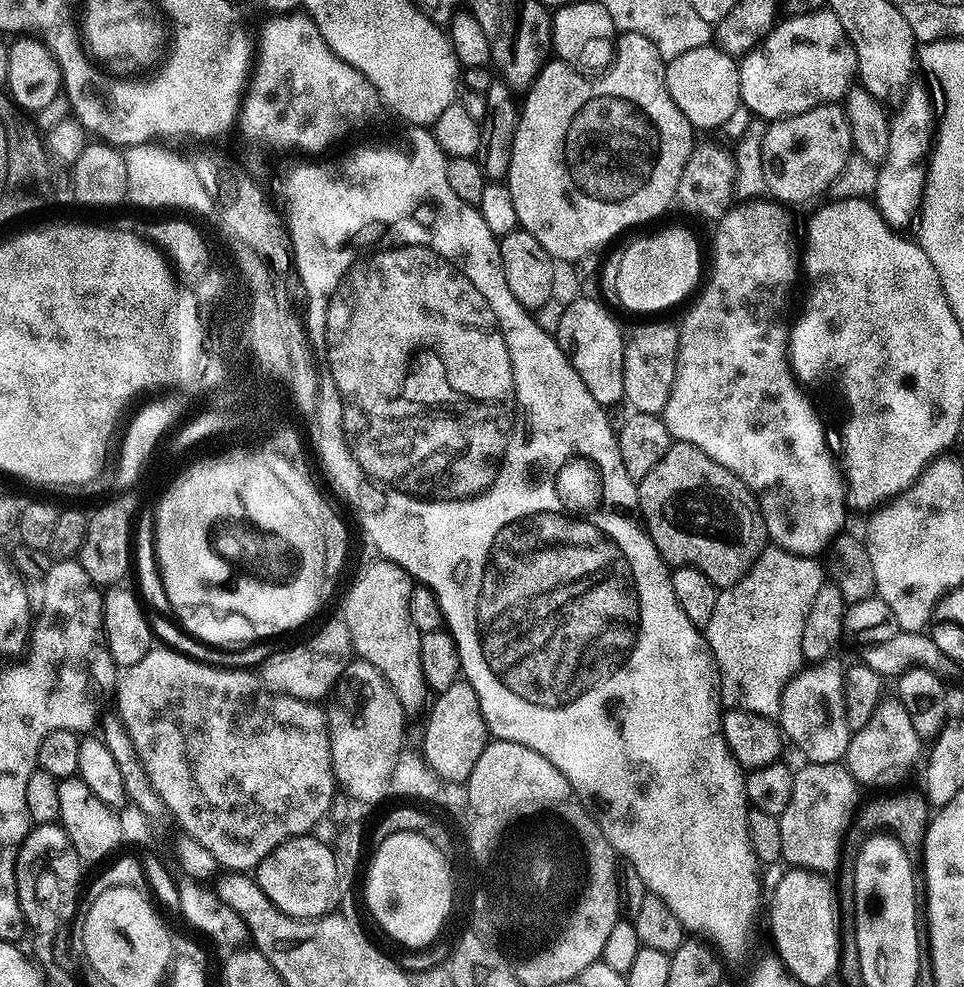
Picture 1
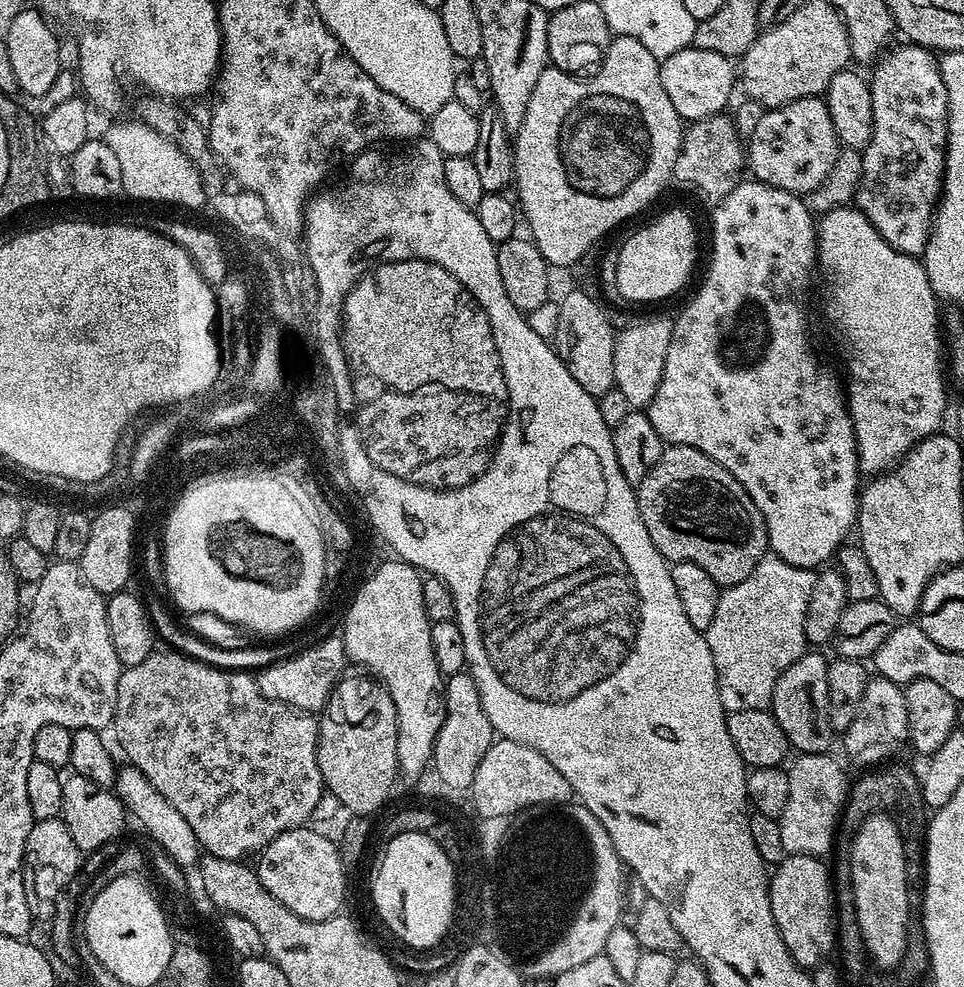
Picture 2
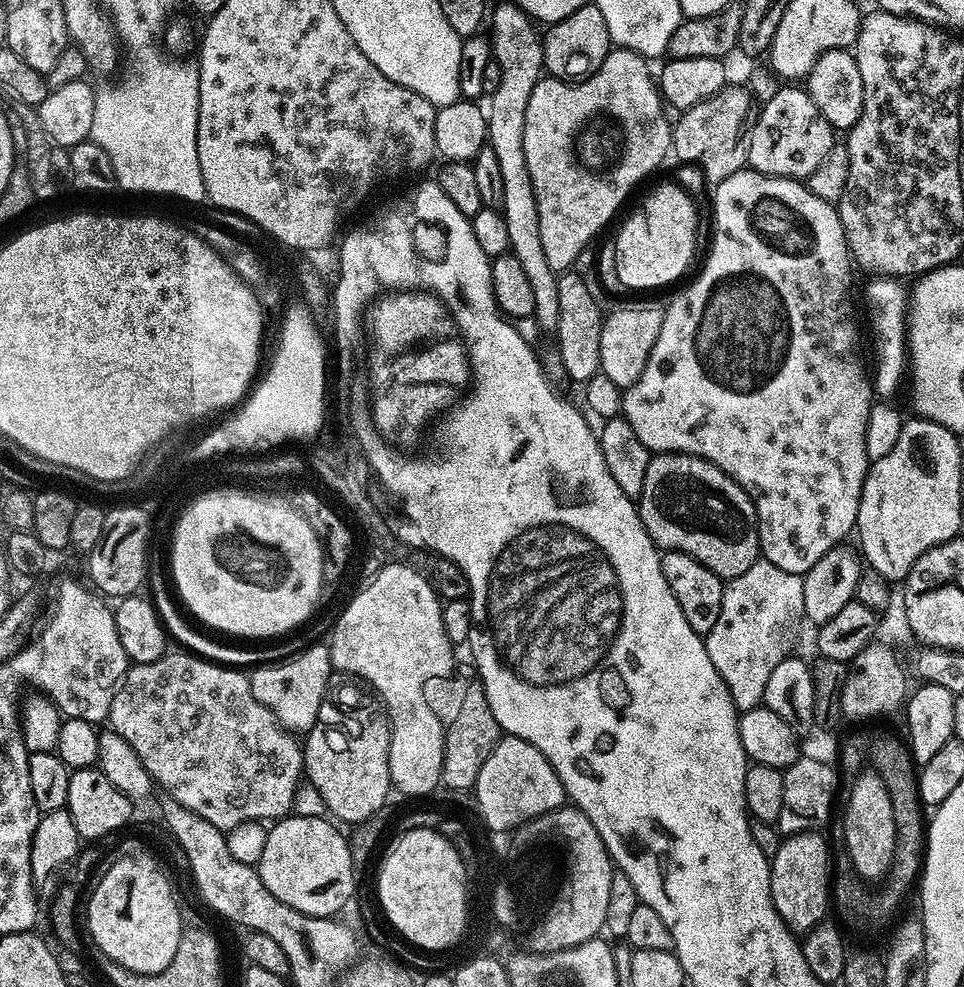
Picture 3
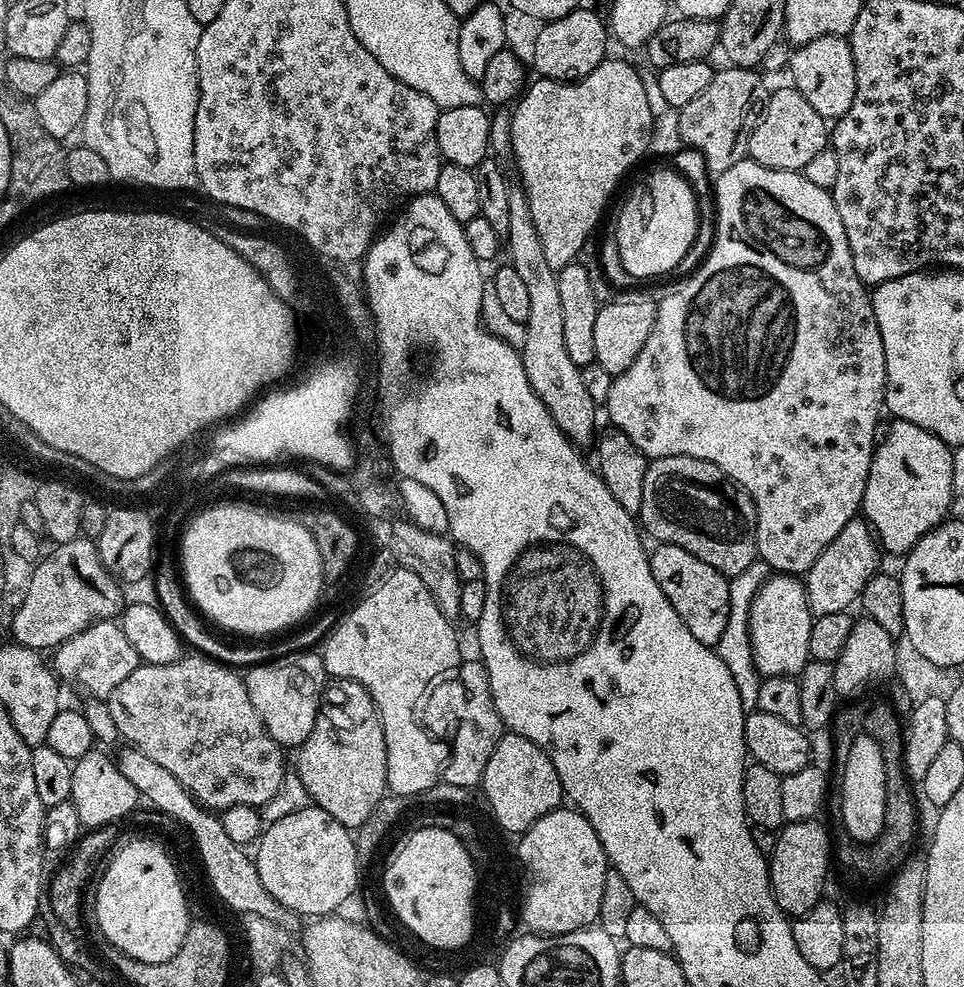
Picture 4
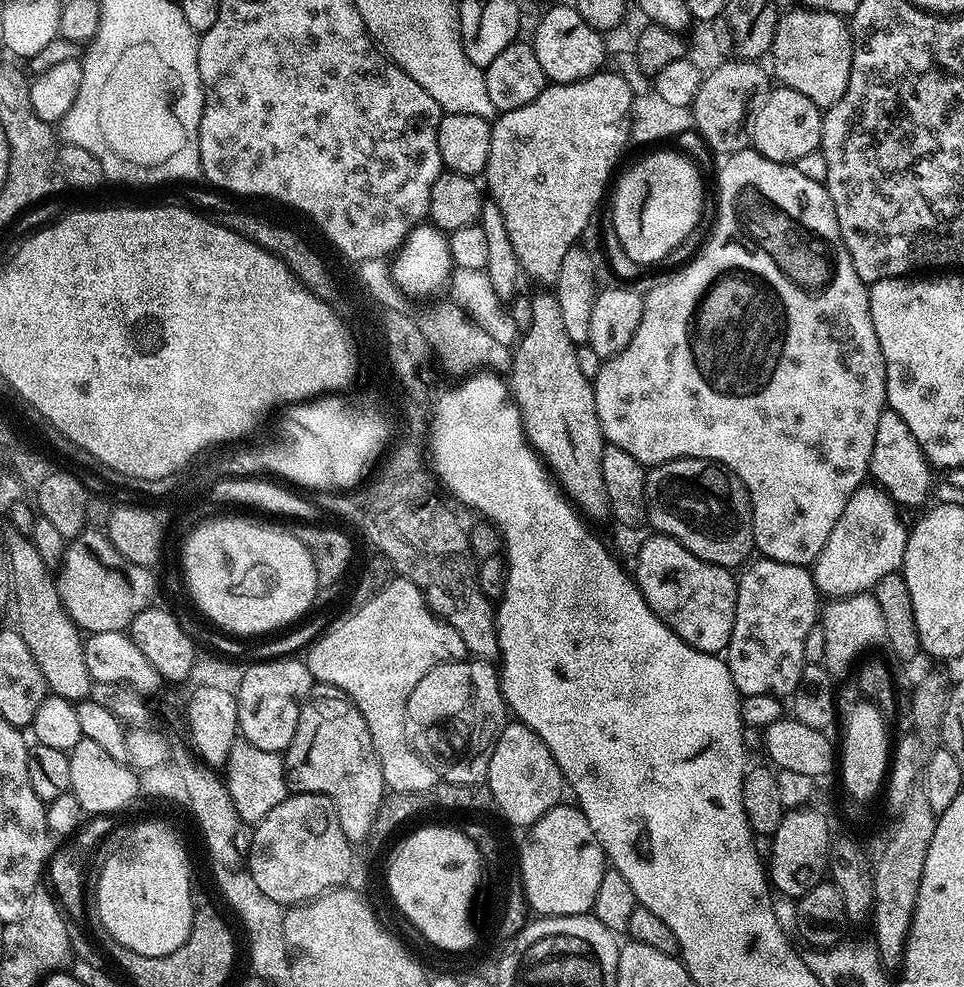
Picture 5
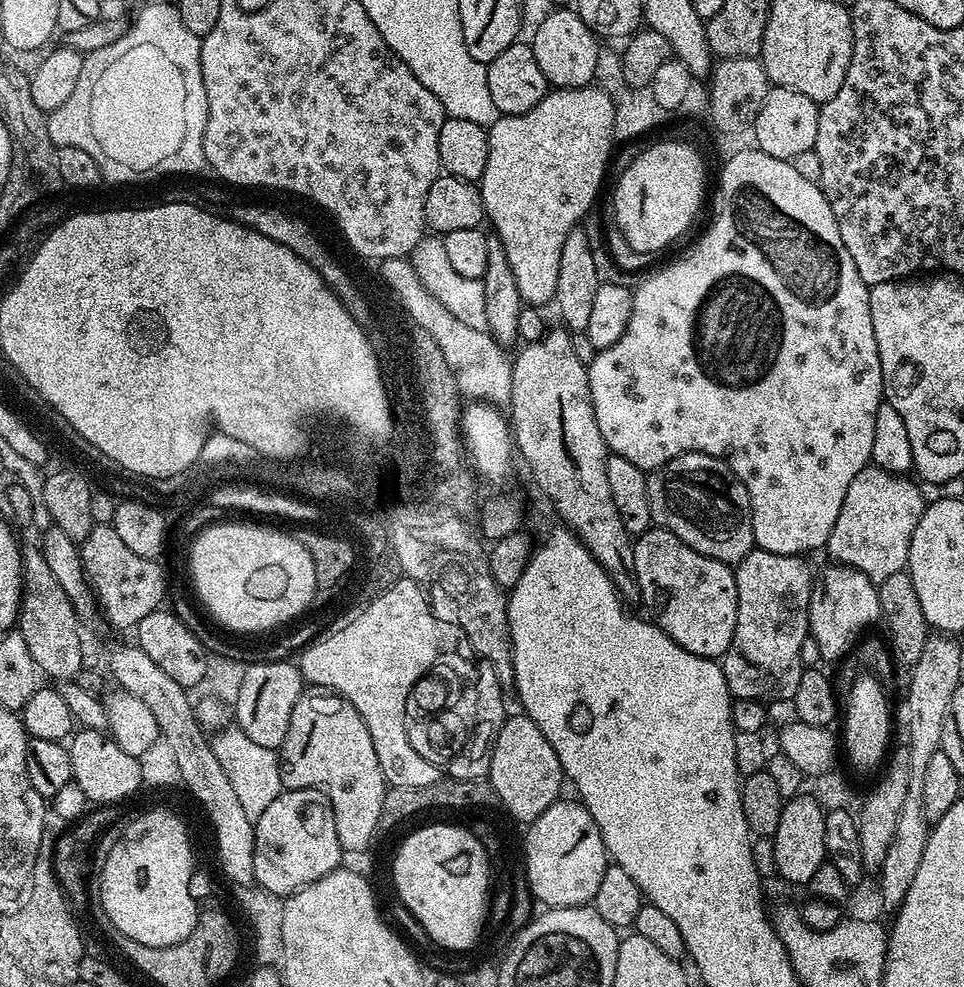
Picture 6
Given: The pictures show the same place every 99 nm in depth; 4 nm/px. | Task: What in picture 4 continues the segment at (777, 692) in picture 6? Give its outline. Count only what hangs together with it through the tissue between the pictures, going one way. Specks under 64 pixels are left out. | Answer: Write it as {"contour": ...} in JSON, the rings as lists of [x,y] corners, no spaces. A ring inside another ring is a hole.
{"contour":[[[772,574],[756,591],[748,611],[748,637],[752,647],[754,666],[761,677],[795,677],[810,659],[810,630],[813,622],[812,608],[808,605],[808,590],[805,581],[796,574]]]}

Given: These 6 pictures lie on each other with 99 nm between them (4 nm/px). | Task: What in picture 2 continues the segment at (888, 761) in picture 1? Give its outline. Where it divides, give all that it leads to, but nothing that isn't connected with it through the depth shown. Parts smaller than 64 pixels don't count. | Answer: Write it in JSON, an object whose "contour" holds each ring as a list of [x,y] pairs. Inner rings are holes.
{"contour":[[[876,676],[869,679],[866,690],[862,694],[858,714],[848,721],[843,732],[844,752],[854,763],[868,764],[864,766],[880,766],[891,761],[888,759],[903,744],[909,743],[908,715],[903,687],[884,677]]]}

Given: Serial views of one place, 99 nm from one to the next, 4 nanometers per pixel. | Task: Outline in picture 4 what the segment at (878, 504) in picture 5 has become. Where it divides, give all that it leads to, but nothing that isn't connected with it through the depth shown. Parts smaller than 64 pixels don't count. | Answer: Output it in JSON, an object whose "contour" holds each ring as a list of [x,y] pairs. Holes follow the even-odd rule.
{"contour":[[[851,520],[842,526],[842,530],[838,530],[838,538],[834,538],[834,542],[822,550],[814,566],[810,566],[806,573],[808,605],[812,608],[813,617],[848,612],[851,604],[855,605],[859,601],[866,582],[878,571],[876,552],[878,553],[878,541],[867,520]]]}

